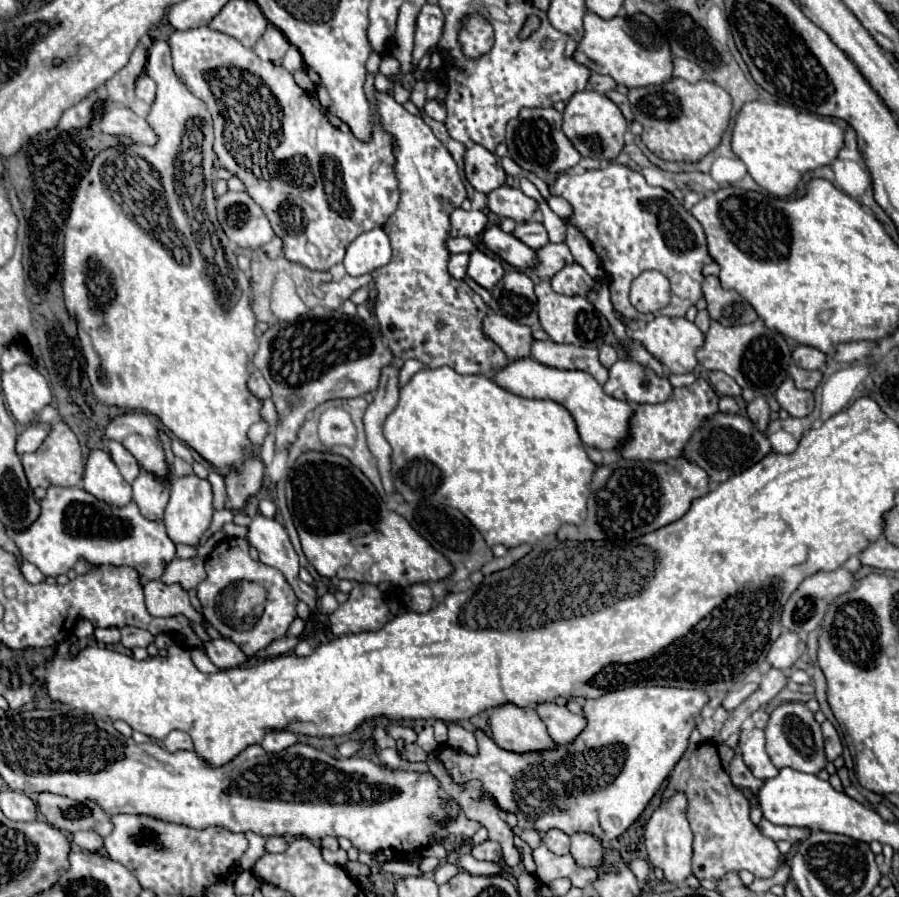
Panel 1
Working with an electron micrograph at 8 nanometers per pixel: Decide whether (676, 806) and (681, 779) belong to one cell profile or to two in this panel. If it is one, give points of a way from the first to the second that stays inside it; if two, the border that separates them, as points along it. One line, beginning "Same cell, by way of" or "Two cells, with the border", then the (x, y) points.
Two cells, with the border (661, 798), (668, 799), (678, 790), (686, 793), (688, 801), (687, 817), (693, 834), (692, 875)

